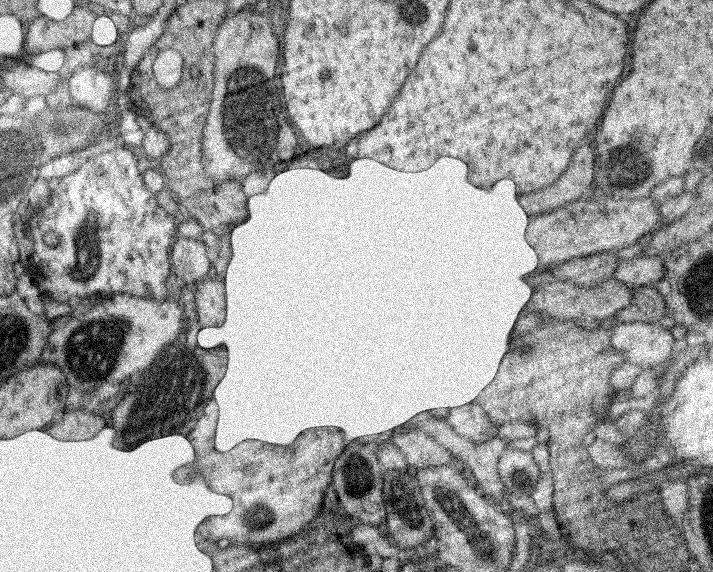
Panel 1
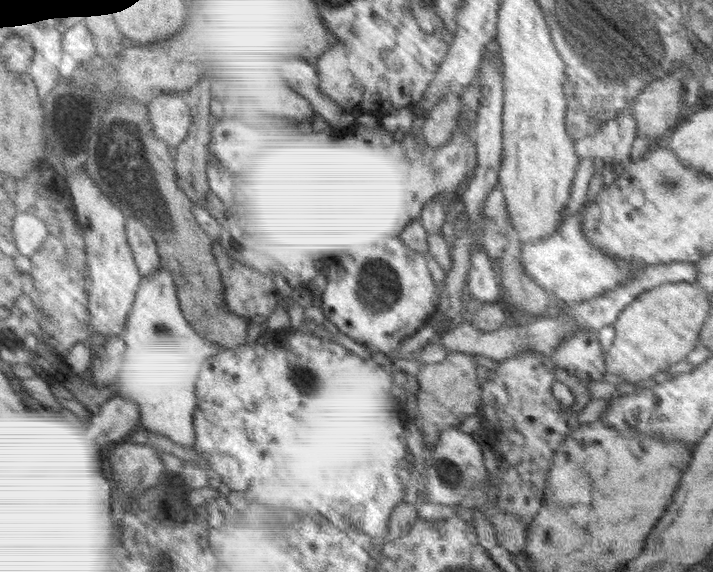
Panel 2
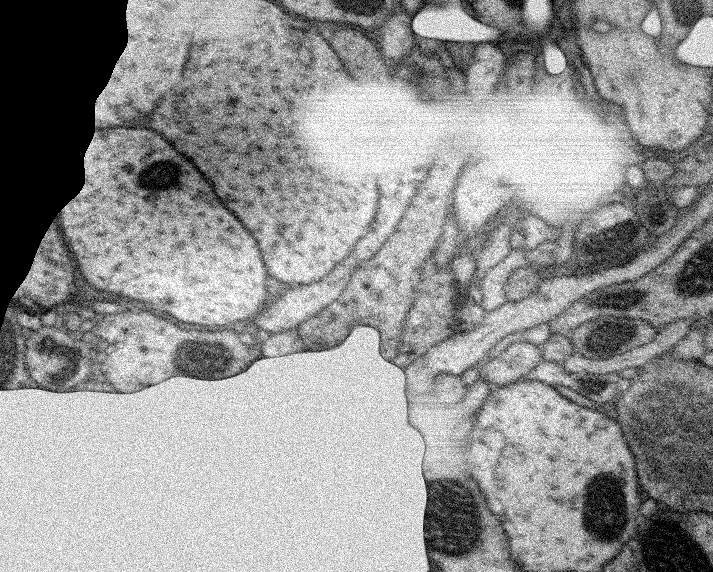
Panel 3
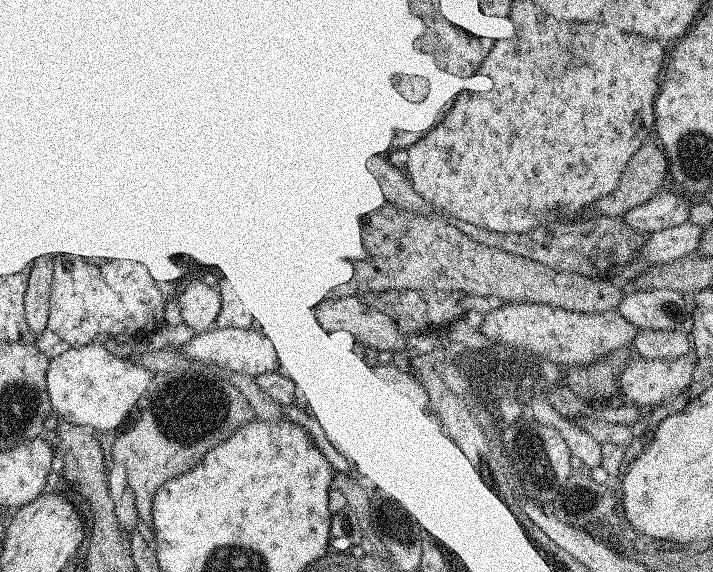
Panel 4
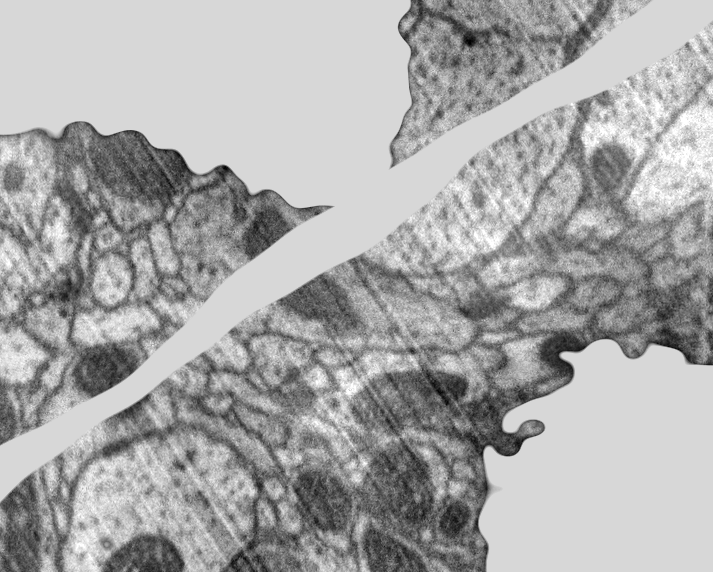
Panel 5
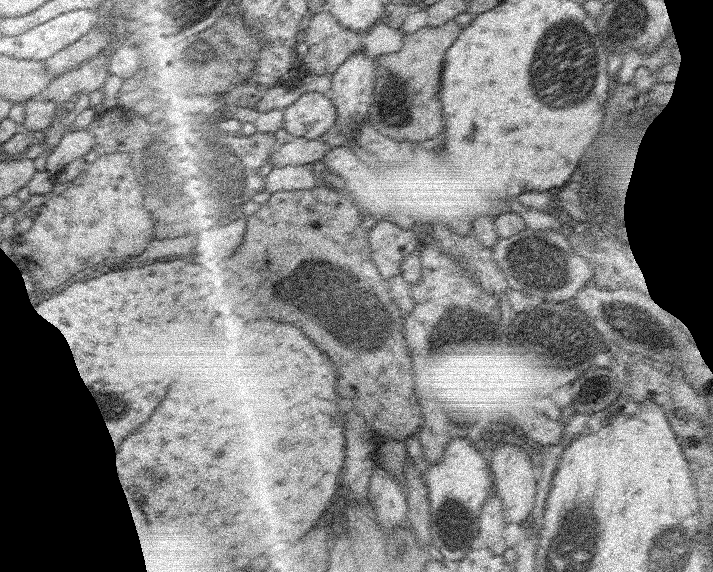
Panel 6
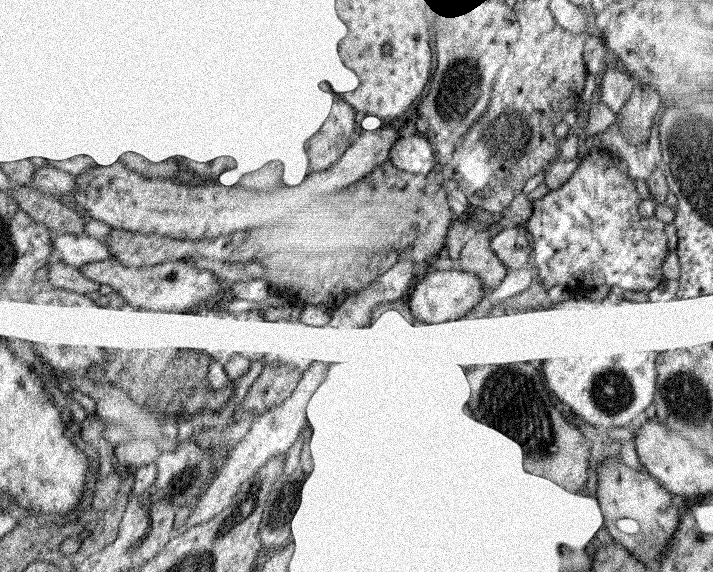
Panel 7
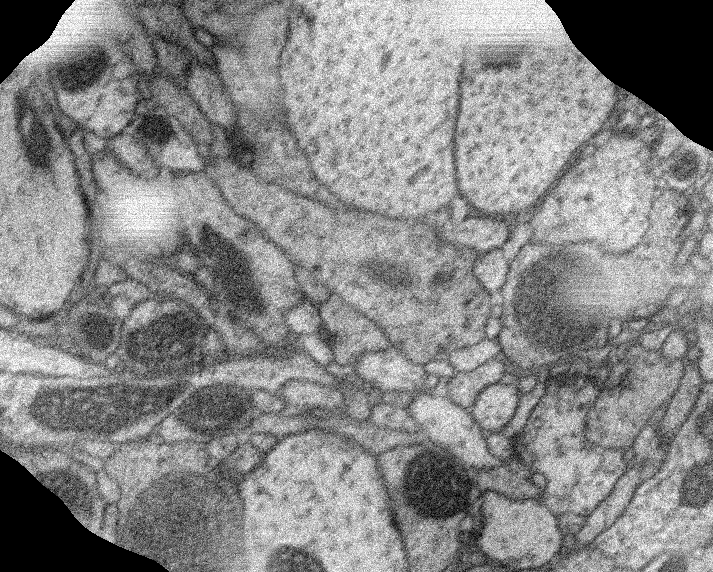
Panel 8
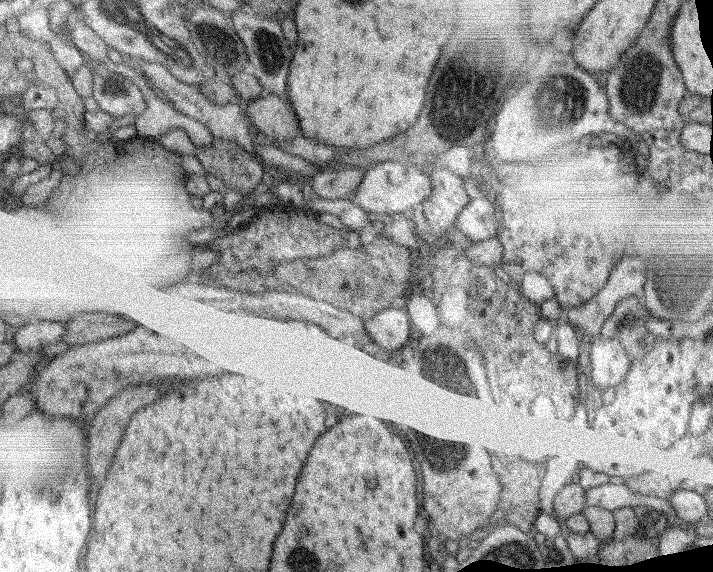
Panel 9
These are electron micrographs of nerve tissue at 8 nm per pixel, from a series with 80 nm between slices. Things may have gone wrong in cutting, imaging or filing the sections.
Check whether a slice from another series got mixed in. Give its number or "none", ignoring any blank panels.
2

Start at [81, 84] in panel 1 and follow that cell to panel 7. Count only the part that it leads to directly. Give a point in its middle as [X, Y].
[615, 88]

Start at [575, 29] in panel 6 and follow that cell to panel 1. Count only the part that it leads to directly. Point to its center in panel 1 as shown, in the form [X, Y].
[256, 469]

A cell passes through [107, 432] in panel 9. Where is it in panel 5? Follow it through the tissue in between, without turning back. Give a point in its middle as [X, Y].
[559, 200]

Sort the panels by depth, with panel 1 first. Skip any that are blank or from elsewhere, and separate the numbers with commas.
1, 9, 7, 3, 4, 8, 5, 6

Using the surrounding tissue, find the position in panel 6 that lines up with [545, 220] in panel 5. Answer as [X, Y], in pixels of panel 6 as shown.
[317, 545]

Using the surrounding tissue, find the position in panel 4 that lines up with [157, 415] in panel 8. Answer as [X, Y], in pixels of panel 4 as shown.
[432, 553]

